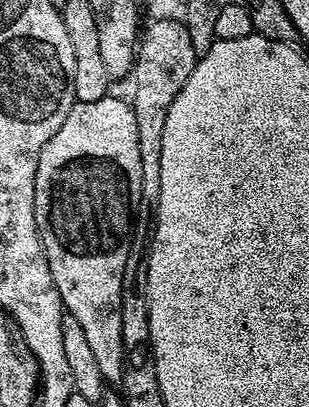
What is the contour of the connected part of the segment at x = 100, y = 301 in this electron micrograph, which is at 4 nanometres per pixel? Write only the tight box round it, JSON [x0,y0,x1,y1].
[34,94,144,386]

